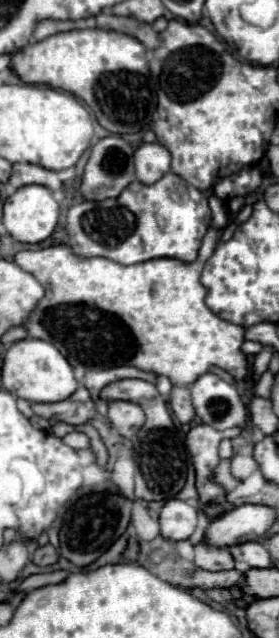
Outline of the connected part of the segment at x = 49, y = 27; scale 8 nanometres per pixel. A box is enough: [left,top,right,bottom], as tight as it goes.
[33,20,75,42]

